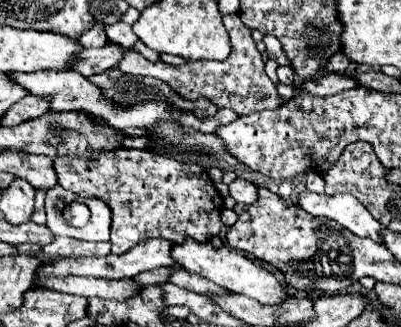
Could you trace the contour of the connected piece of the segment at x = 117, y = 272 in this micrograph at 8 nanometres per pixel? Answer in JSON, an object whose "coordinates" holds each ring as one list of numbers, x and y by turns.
{"coordinates":[[149,238,145,242,139,242,139,246,131,248,127,254,121,256,107,256,107,258,59,258,51,266,39,266,37,276,47,278,47,276,95,276,95,278,109,278,109,280,119,280,119,278,133,278,139,272,153,270,157,266,175,266,175,258,171,256,175,242,163,240,163,238]]}

